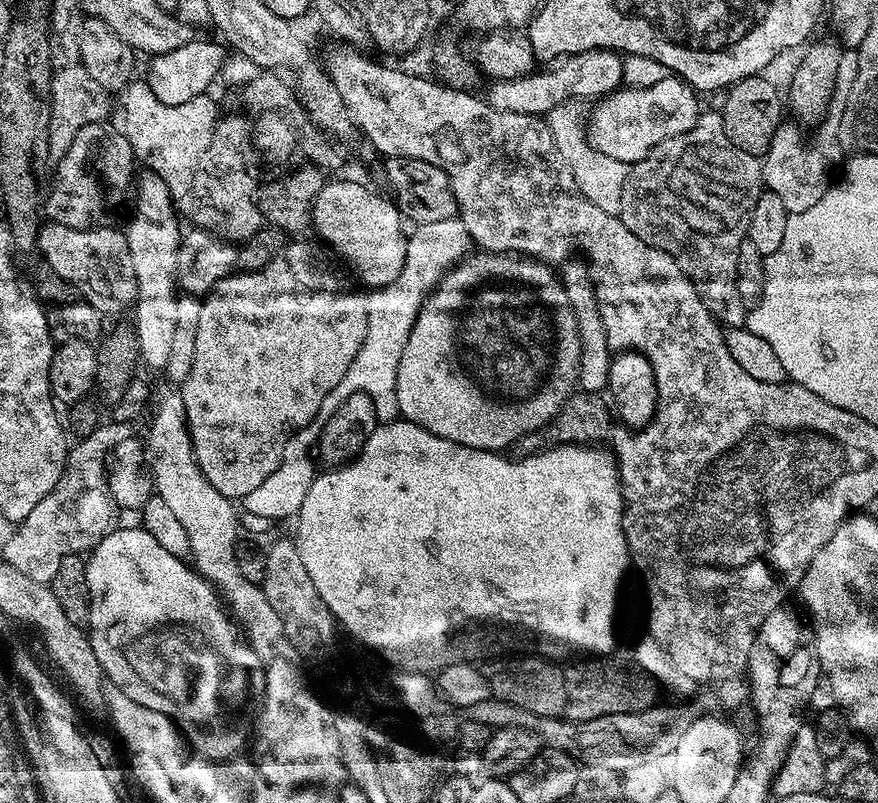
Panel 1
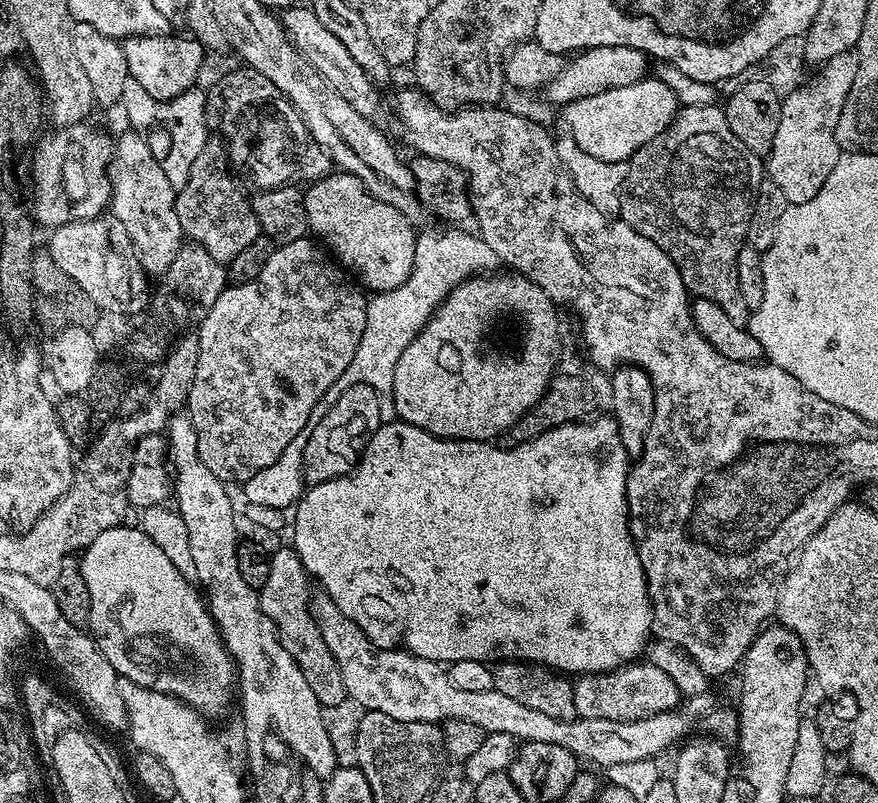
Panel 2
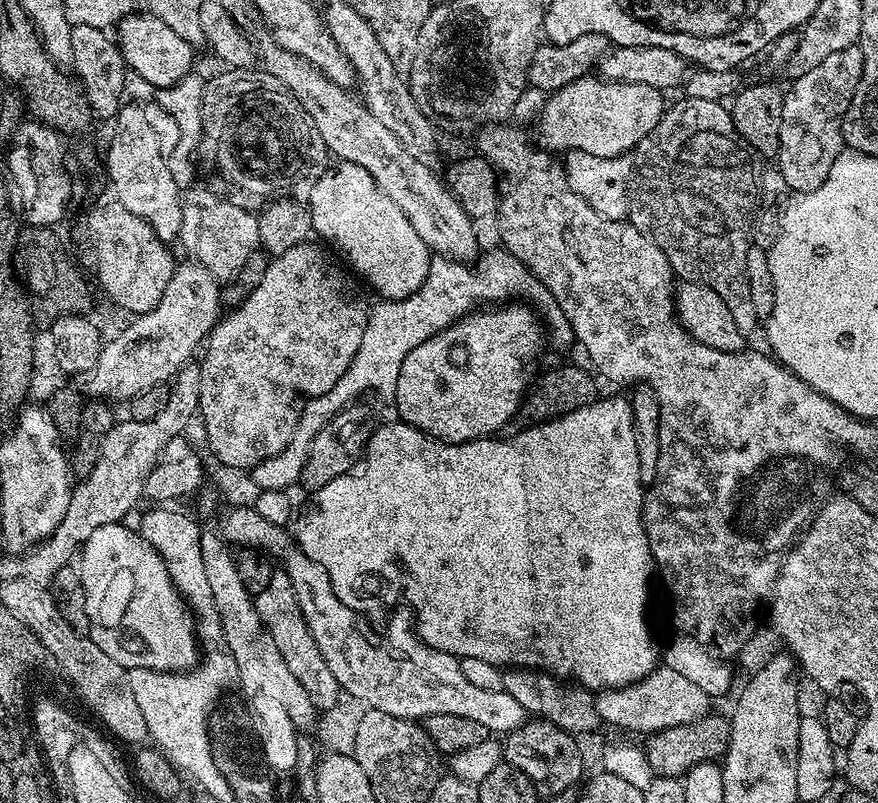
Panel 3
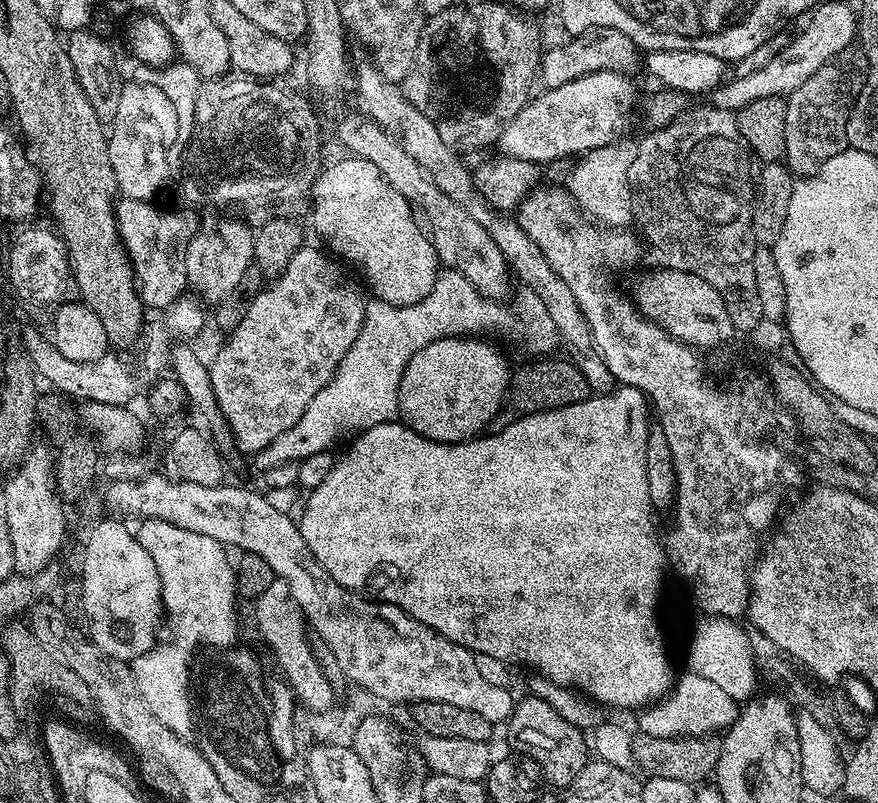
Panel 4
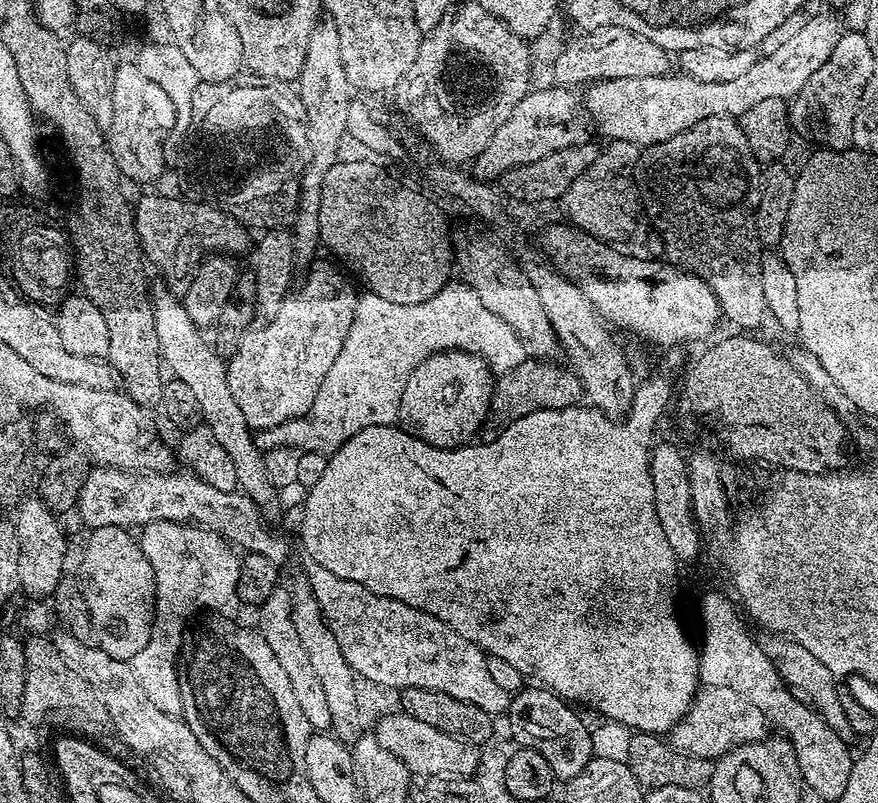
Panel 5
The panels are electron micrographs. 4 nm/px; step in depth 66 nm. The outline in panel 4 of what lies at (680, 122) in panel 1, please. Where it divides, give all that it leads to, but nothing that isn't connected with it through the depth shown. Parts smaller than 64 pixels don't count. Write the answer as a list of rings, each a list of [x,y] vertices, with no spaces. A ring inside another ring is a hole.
[[[591,72],[582,78],[574,78],[574,82],[566,82],[566,86],[544,88],[541,96],[533,95],[502,130],[498,141],[499,155],[545,166],[551,160],[564,160],[567,156],[579,158],[599,148],[615,145],[619,141],[616,139],[627,130],[628,115],[636,104],[636,88],[628,79],[623,72]]]

